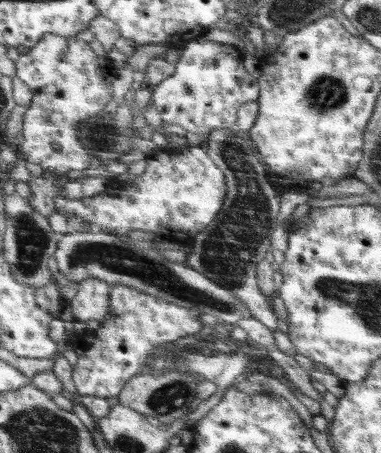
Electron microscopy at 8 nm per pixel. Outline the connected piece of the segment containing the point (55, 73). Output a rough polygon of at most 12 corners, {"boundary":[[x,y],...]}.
{"boundary":[[46,34],[20,55],[33,91],[24,162],[62,176],[93,162],[78,126],[117,78],[79,38]]}

